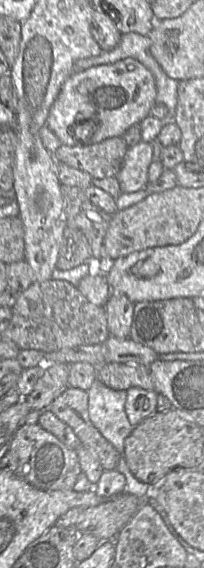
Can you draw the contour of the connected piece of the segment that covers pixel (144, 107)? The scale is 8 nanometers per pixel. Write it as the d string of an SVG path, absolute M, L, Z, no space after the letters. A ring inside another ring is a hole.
M134 58L90 67L73 73L65 81L49 112L46 126L63 145L73 147L96 144L111 137L121 137L129 127L139 124L150 115L151 108L156 103L156 96L157 88L153 74ZM85 121L93 121L90 122L91 132L88 137L75 131L78 130L78 124Z

